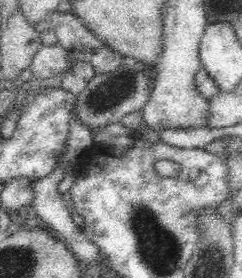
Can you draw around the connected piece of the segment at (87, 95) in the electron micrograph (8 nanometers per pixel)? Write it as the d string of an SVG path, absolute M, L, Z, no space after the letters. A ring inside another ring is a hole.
M120 65L114 71L96 74L80 93L75 96L74 108L78 122L94 131L109 123L120 122L121 117L132 111L141 112L143 105L150 97L150 81L148 77L134 70L133 67Z

